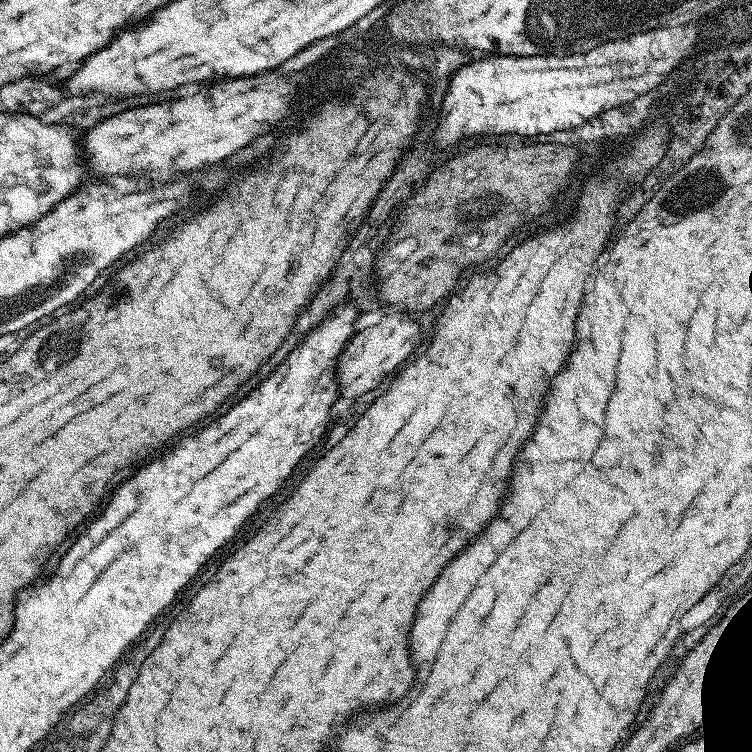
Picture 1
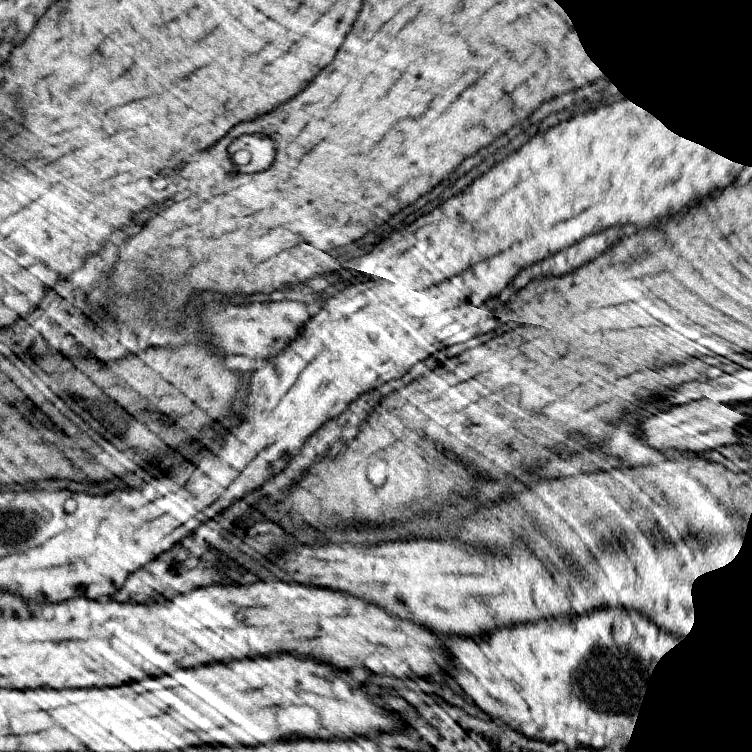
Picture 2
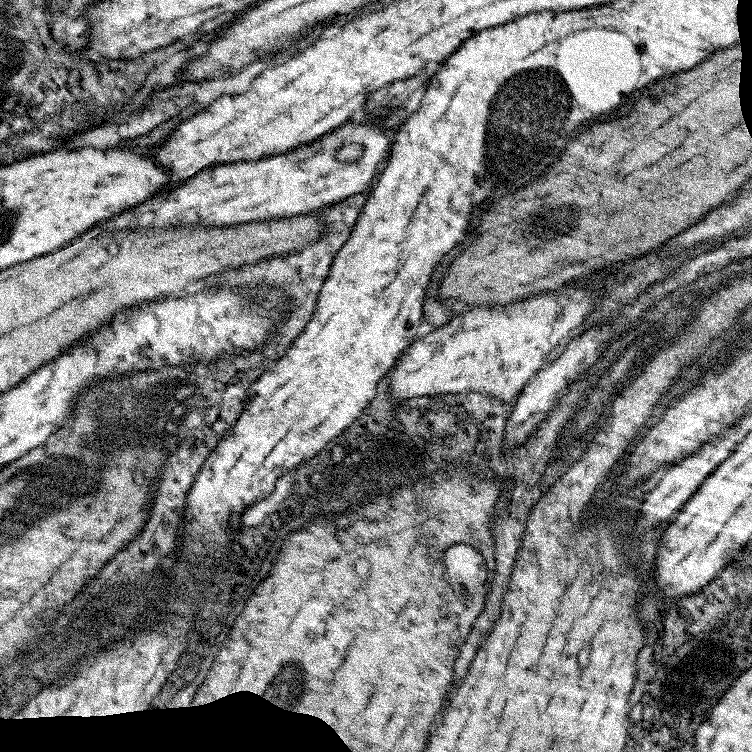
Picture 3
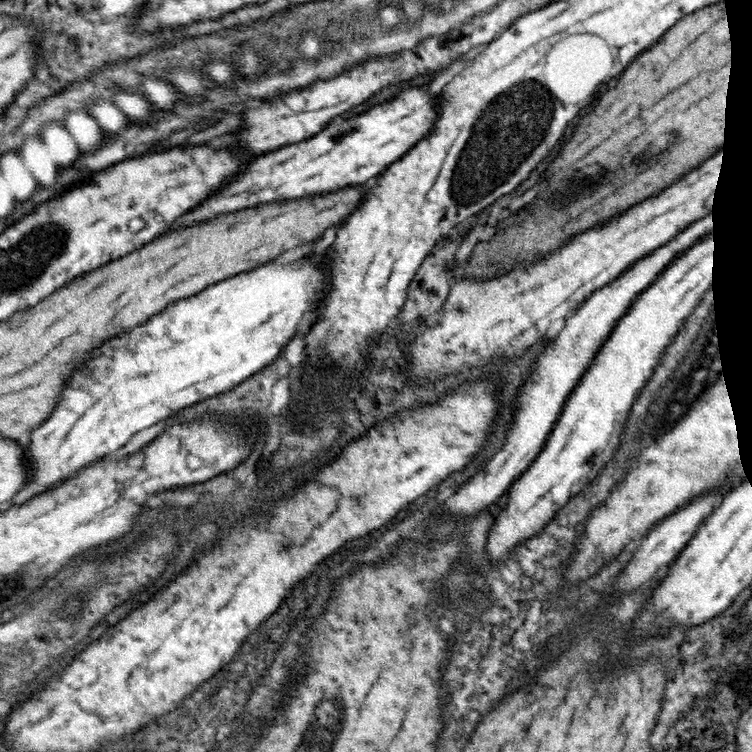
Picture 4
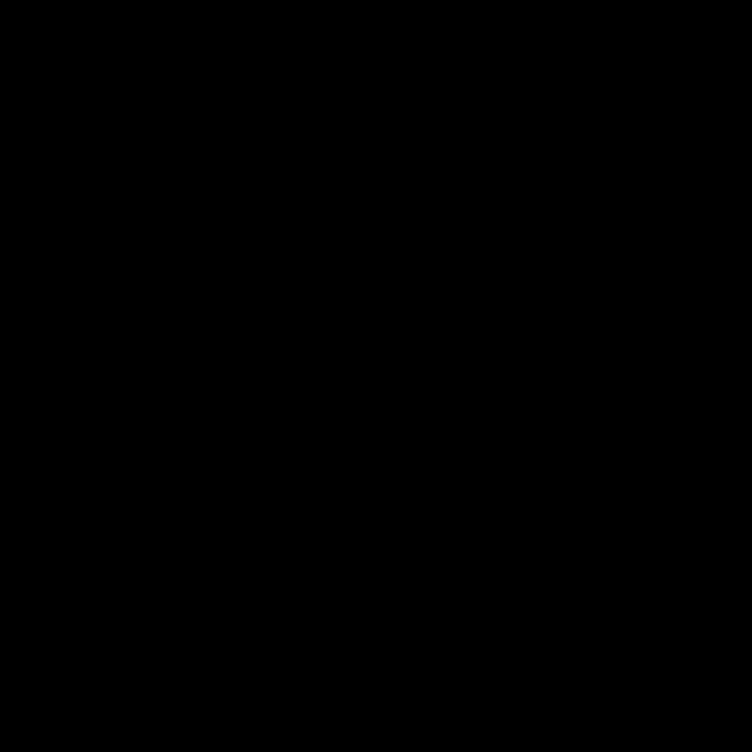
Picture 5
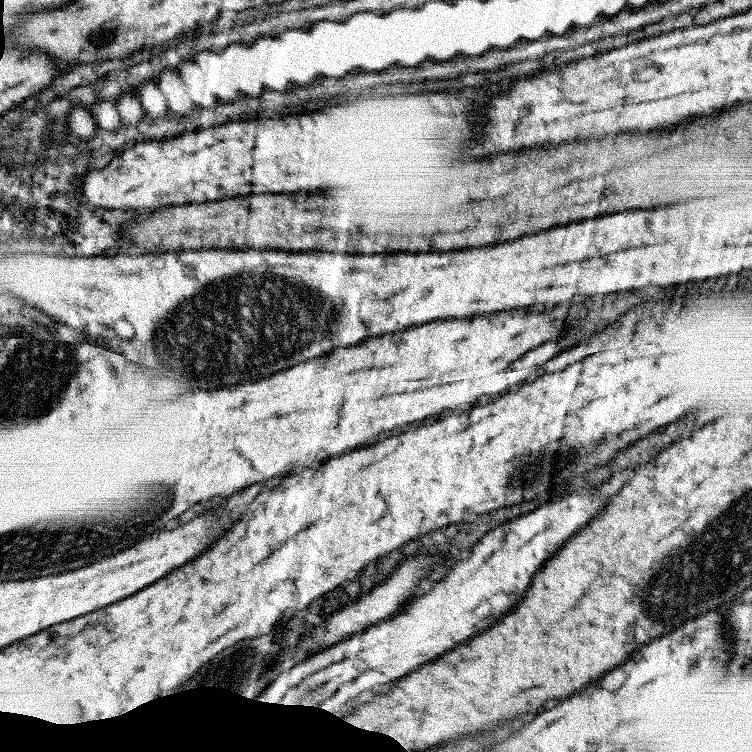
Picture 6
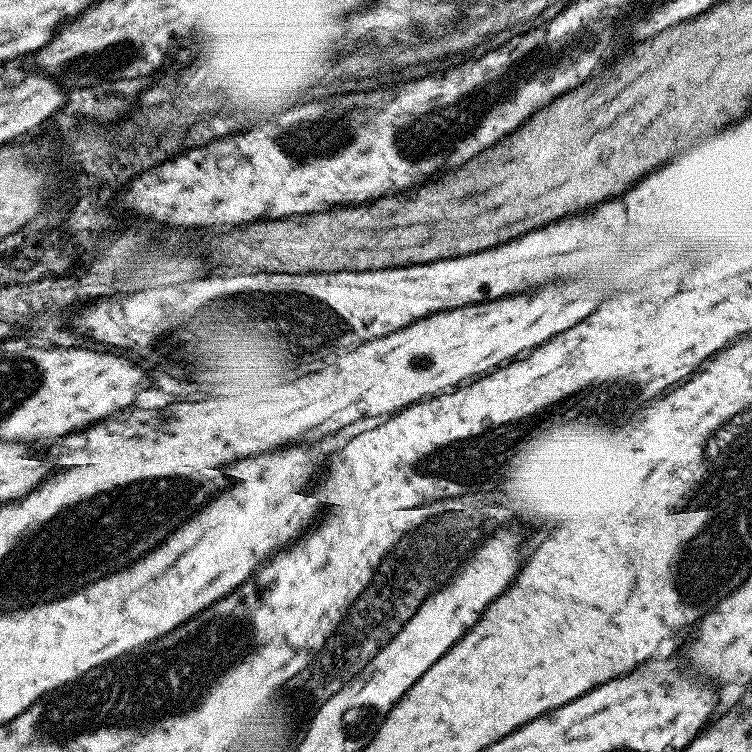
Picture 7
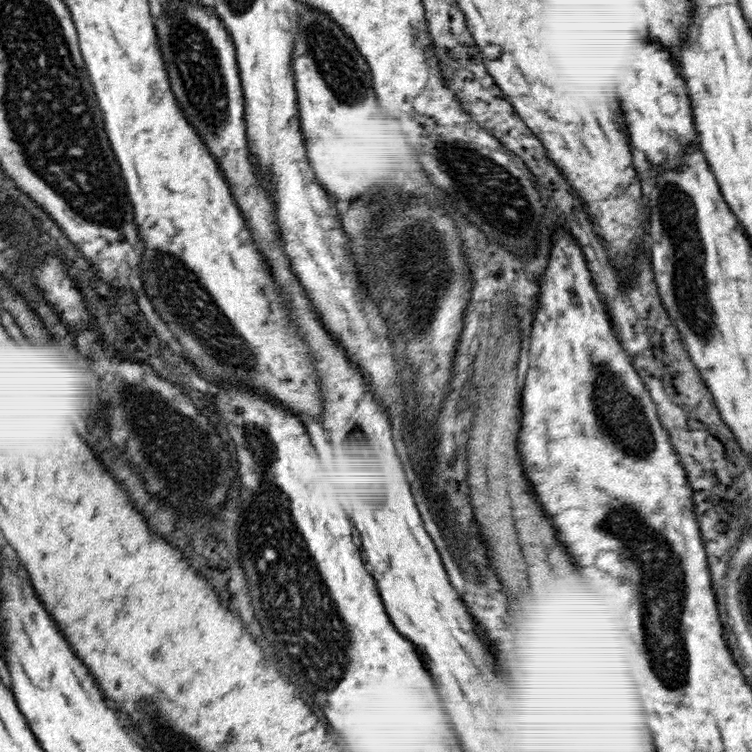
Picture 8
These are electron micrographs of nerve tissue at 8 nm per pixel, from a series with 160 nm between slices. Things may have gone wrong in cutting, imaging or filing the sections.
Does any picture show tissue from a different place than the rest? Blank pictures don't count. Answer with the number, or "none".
none

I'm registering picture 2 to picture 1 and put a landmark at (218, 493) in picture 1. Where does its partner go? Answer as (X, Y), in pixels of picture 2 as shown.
(432, 248)

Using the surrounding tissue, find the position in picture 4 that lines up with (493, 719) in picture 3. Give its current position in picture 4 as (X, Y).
(523, 719)

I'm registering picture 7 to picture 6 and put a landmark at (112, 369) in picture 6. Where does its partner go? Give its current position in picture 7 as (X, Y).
(56, 385)

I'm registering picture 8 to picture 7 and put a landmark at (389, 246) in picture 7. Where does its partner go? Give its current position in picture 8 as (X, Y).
(478, 425)

